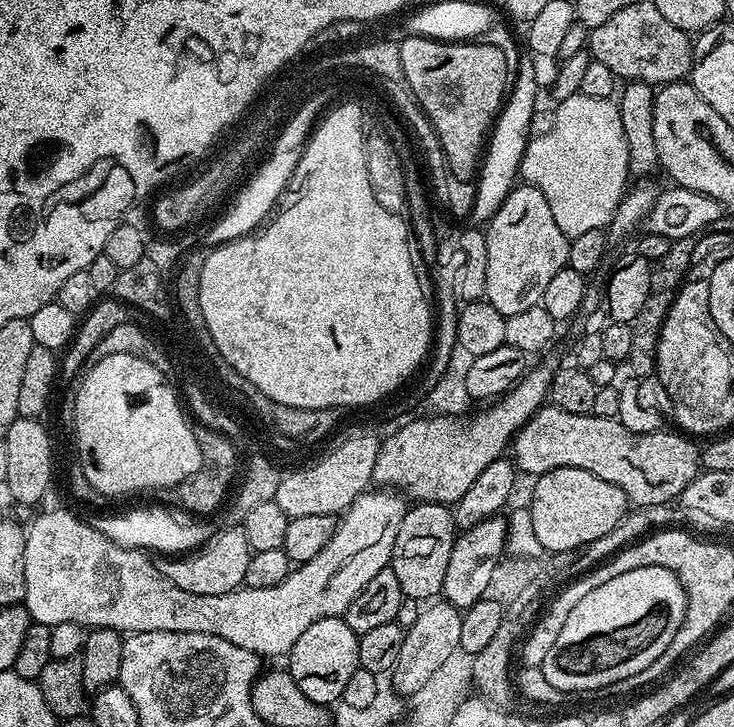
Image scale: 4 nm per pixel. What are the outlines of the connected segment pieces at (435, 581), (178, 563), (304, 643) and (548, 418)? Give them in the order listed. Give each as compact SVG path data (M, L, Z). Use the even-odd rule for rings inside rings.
M416 502L405 511L402 526L398 526L398 538L394 538L390 561L392 573L398 578L405 597L428 602L443 593L446 566L450 566L450 554L457 539L456 518L449 505Z
M225 527L225 532L217 531L208 541L191 554L177 555L175 558L164 558L159 561L160 575L174 582L187 592L194 594L226 594L235 592L244 584L246 570L253 556L253 549L247 540L243 527Z
M339 616L322 618L314 622L294 642L291 652L287 653L286 670L294 678L298 690L306 694L312 702L318 702L325 706L339 701L346 690L346 682L354 674L354 670L360 667L358 658L358 646L360 638L357 632L350 630L347 619Z
M545 406L517 432L510 452L517 469L529 472L529 477L542 476L555 468L590 470L621 488L633 505L652 510L655 504L673 503L702 472L701 449L696 449L687 435L668 431L632 432L616 418L579 416Z

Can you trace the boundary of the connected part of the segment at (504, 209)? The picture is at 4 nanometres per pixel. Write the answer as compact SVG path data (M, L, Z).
M527 182L516 186L502 202L500 209L486 224L488 238L488 266L486 272L486 290L484 296L489 304L498 310L498 314L509 317L521 310L530 310L530 306L541 303L546 294L546 286L558 270L562 270L568 263L569 237L558 230L558 222L554 222L554 214L550 214L550 202L533 184Z

